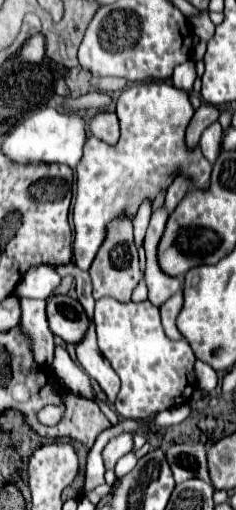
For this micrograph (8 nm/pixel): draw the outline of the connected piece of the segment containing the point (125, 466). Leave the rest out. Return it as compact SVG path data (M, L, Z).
M129 453L129 455L121 457L121 461L119 461L119 463L117 463L117 467L115 467L115 475L121 479L125 473L131 473L131 469L135 467L135 463L137 463L137 459L135 459L135 455L133 455L133 453Z

